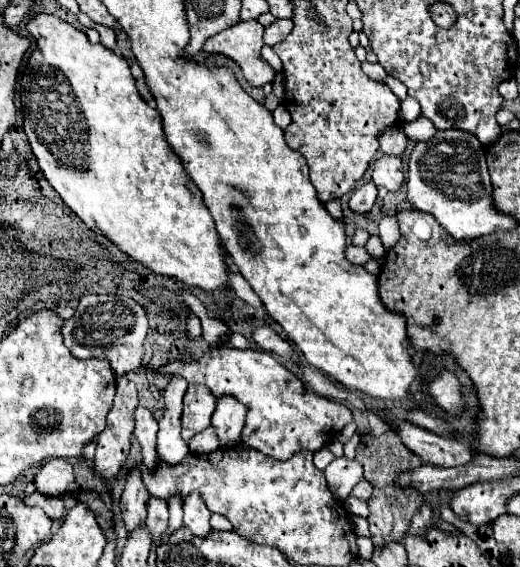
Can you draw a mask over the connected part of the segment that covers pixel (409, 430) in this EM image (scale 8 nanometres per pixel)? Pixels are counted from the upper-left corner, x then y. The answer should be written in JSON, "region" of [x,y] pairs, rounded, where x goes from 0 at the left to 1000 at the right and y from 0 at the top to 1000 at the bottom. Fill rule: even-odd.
{"region":[[[750,743],[750,757],[769,771],[781,792],[788,792],[796,802],[804,802],[812,813],[827,820],[885,824],[904,817],[904,810],[912,806],[900,785],[869,771],[835,767],[785,743]]]}

